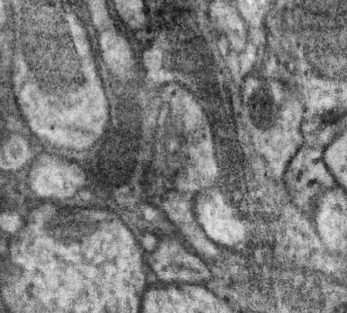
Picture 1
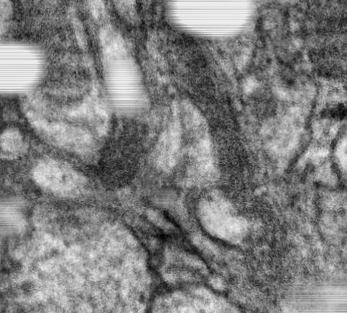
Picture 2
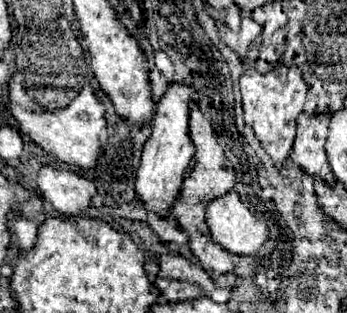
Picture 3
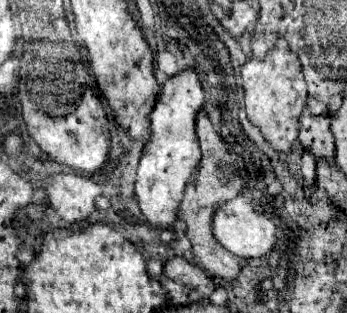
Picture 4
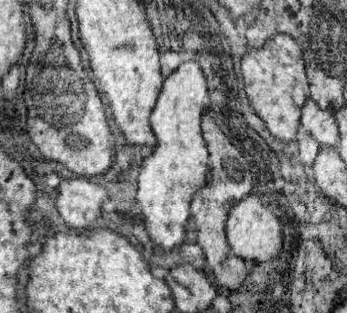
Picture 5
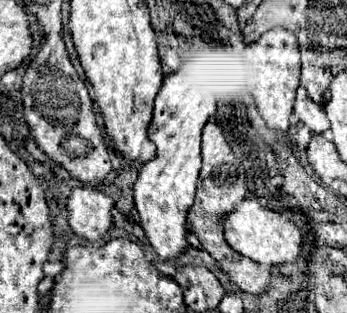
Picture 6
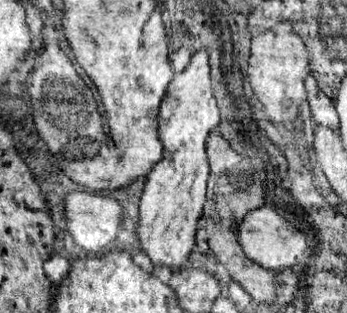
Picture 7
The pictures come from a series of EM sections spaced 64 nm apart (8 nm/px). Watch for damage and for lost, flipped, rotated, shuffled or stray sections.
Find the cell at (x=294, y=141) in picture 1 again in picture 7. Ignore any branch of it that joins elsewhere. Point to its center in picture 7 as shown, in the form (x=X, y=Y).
(x=278, y=66)

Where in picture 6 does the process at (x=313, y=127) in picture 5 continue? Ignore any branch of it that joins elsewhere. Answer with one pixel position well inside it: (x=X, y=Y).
(x=312, y=114)

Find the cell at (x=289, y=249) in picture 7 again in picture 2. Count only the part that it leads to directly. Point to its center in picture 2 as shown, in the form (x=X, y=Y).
(x=219, y=217)

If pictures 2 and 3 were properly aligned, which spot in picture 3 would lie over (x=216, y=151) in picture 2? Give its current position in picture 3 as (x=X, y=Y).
(x=218, y=152)

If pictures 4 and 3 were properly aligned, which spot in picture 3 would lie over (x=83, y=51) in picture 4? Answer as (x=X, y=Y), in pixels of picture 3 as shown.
(x=81, y=52)

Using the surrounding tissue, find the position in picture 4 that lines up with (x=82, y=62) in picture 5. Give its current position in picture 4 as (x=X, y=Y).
(x=76, y=60)

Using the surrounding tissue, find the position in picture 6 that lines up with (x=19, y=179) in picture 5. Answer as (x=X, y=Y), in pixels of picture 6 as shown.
(x=22, y=185)

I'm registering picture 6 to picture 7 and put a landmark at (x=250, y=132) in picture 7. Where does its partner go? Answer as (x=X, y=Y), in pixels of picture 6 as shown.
(x=248, y=126)

